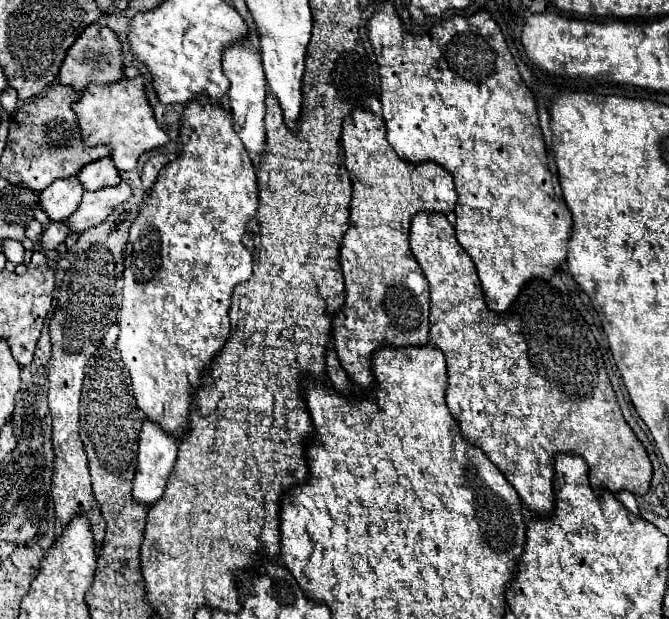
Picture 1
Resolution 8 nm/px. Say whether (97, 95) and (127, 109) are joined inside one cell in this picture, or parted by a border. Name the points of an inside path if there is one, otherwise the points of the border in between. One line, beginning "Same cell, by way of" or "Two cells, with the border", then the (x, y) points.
Same cell, by way of (112, 102)

